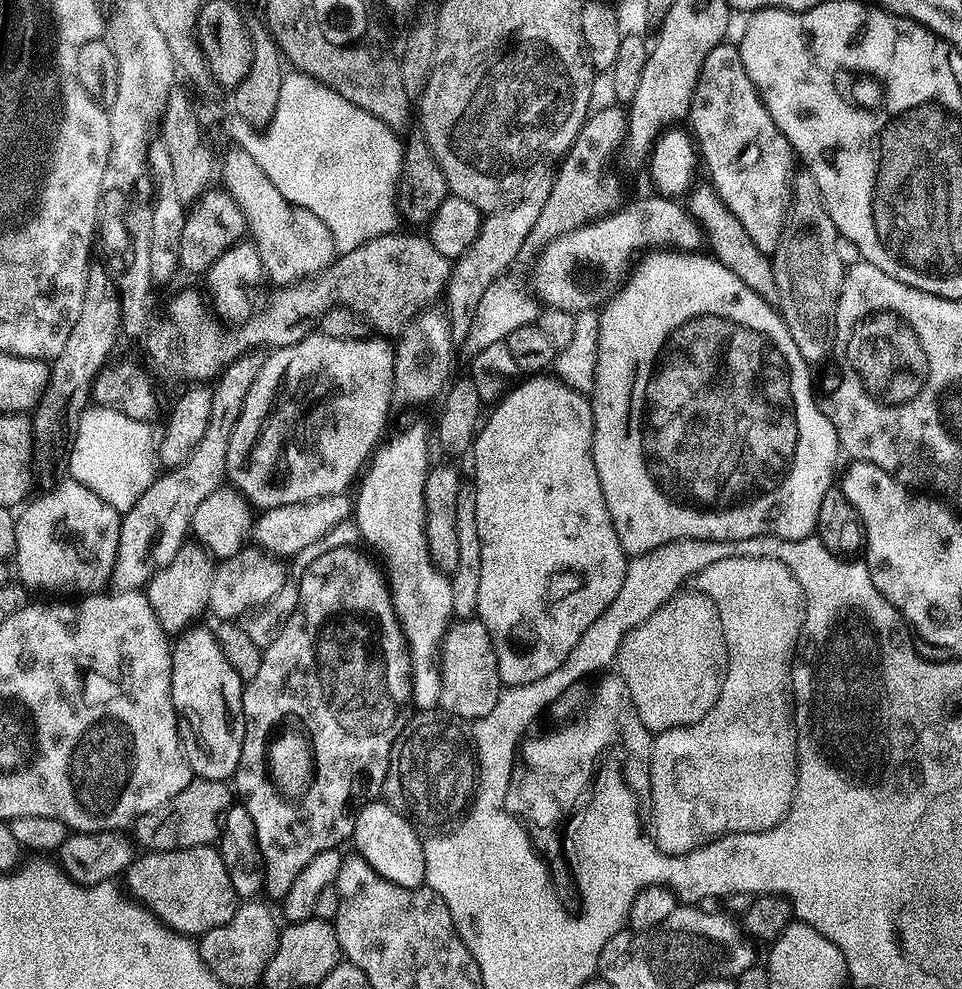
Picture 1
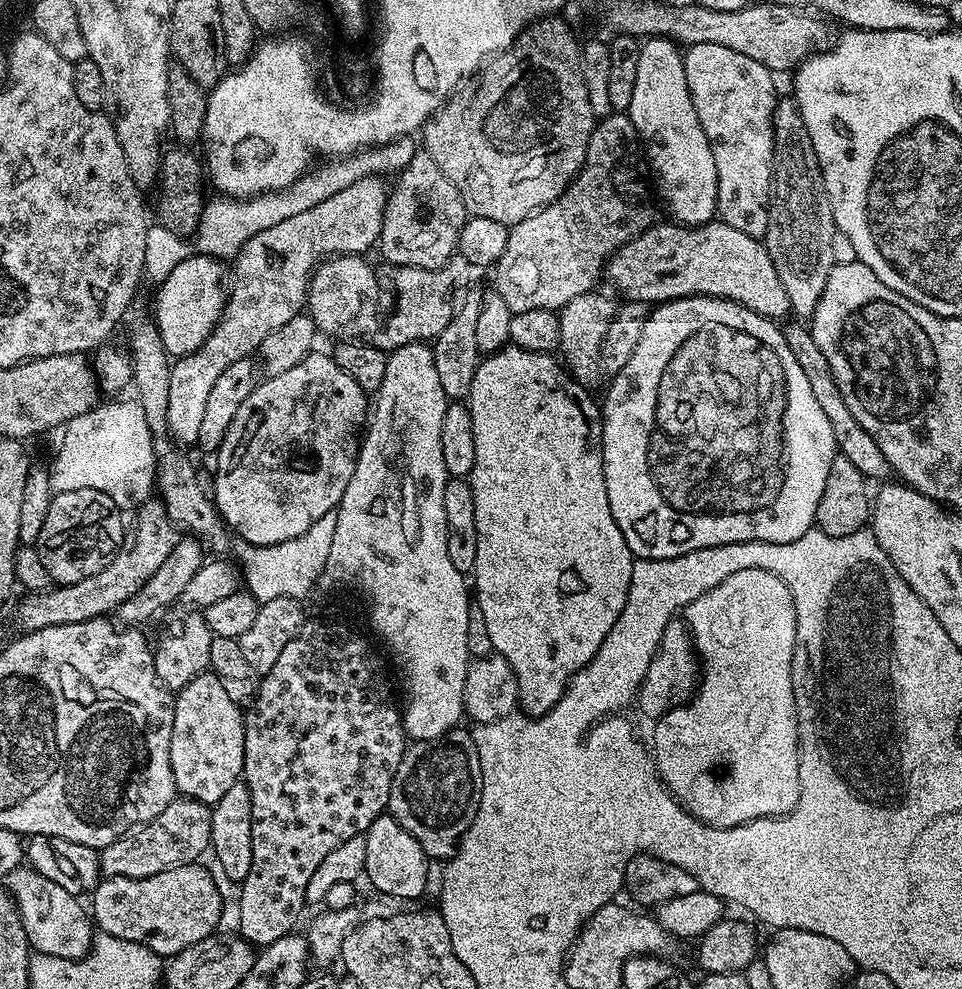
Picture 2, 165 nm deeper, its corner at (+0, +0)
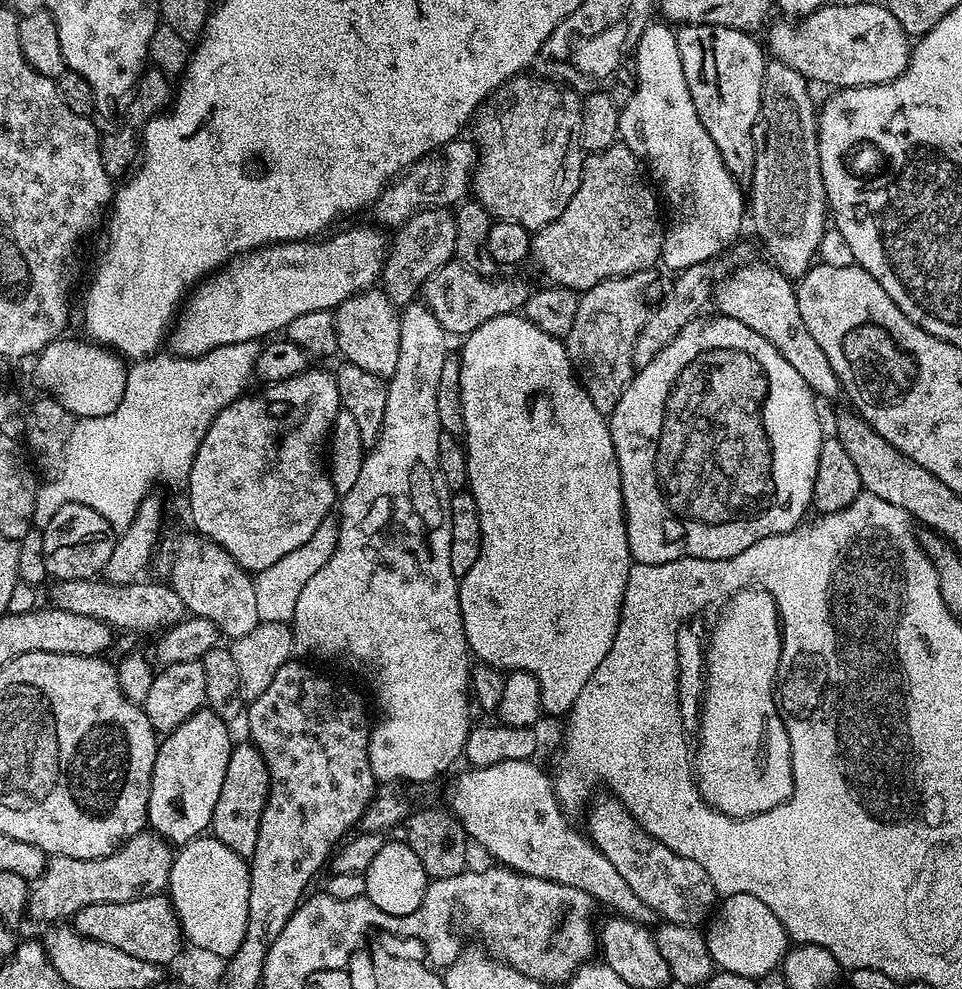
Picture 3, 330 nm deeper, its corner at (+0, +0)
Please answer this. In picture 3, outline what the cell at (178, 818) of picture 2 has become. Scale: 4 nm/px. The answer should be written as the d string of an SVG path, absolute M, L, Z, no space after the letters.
M145 830L139 832L134 838L130 838L126 843L122 845L121 848L114 854L109 856L103 856L102 858L94 858L93 860L87 860L86 858L66 858L65 856L54 856L51 857L45 863L44 873L38 877L38 879L31 885L29 894L28 894L28 906L26 909L27 915L29 917L33 916L36 920L56 920L52 922L60 922L63 916L68 916L68 918L75 917L75 914L78 910L82 910L86 906L94 906L95 904L109 904L110 902L130 902L131 900L137 900L143 896L158 896L161 895L168 887L168 879L171 874L171 866L174 857L174 852L171 847L155 832L151 830Z

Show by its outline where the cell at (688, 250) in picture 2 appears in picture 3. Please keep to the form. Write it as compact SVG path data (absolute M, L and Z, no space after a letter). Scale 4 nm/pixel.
M771 263L765 264L744 264L737 272L732 272L724 281L721 279L714 288L714 308L721 316L734 318L734 322L742 322L742 326L750 326L798 374L802 374L802 382L810 386L810 390L817 397L832 400L841 395L840 379L834 374L834 366L830 366L830 358L822 354L822 346L814 342L814 334L806 330L806 322L802 322L802 314L798 314L798 298L793 281L782 275Z

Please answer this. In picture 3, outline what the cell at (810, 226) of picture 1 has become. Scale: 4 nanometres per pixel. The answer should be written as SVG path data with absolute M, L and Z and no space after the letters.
M772 60L765 63L764 66L764 85L762 86L762 102L760 103L760 118L758 121L758 147L756 149L756 161L754 162L754 174L752 175L752 183L750 191L750 224L756 227L756 232L760 235L760 240L764 243L764 248L769 252L771 263L779 272L789 278L799 278L806 275L809 268L812 267L817 259L820 243L822 242L822 234L830 220L830 209L828 199L826 198L826 190L822 182L822 170L820 169L820 143L818 142L818 108L814 103L812 105L812 92L809 81L804 79L802 74L798 74L798 70L794 70L790 66L786 66L782 62Z

